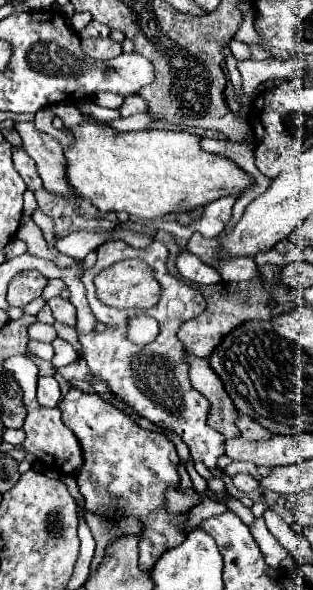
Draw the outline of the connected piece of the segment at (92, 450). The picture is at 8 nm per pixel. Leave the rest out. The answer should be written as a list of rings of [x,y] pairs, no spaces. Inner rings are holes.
[[[70,389],[58,407],[62,411],[64,425],[76,433],[84,449],[86,463],[82,465],[76,481],[82,497],[86,499],[86,511],[106,517],[140,517],[144,523],[144,531],[140,535],[140,567],[144,571],[152,569],[164,551],[184,541],[180,527],[184,525],[186,515],[170,515],[164,511],[164,491],[170,485],[176,487],[180,483],[176,471],[180,457],[176,455],[174,443],[160,433],[140,429],[126,411],[104,401],[96,393]],[[106,507],[116,507],[118,513],[108,515]]]

